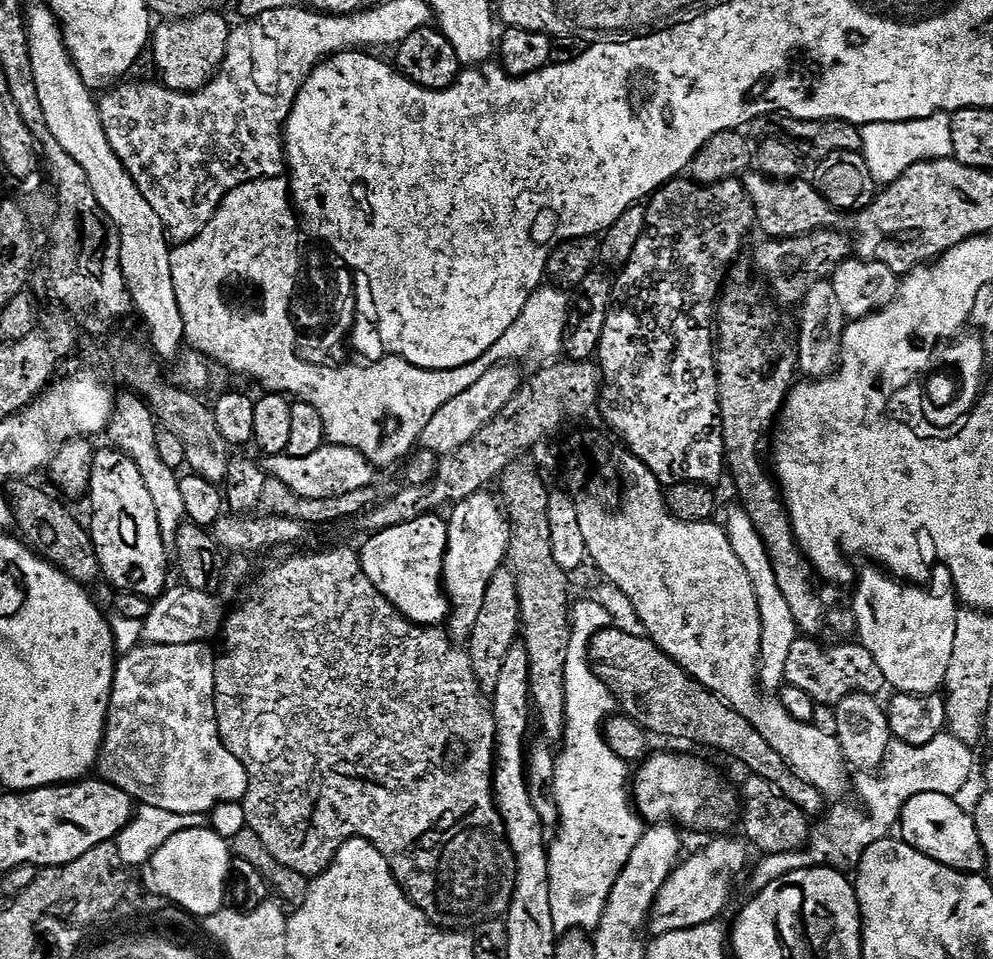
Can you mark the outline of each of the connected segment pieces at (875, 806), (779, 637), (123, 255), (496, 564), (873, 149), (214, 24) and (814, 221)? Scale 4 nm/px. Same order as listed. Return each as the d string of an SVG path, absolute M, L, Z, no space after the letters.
M943 732L925 746L893 741L883 762L883 770L859 771L854 778L854 788L866 801L868 814L848 802L836 802L815 821L807 845L798 852L765 855L764 861L752 872L753 893L761 892L770 882L803 868L832 868L836 872L855 869L862 854L874 844L889 837L899 823L905 804L917 794L946 794L959 797L974 772L975 752L949 732Z
M736 504L726 512L725 520L722 520L722 527L730 538L734 552L738 555L739 561L746 566L746 572L750 574L752 585L755 588L755 597L758 598L760 625L762 626L762 638L760 639L760 675L761 687L768 692L779 691L785 683L785 670L787 657L793 642L798 639L800 631L794 622L794 614L791 613L778 589L777 578L774 577L772 559L765 548L765 542L757 532L753 520L743 508L743 505Z
M47 6L36 8L27 15L26 27L32 73L48 131L82 166L82 170L86 170L90 190L94 190L100 208L112 219L112 224L118 230L122 274L128 283L128 293L132 295L132 307L138 314L140 311L152 335L151 351L156 351L153 353L165 361L175 361L181 355L180 347L185 347L186 341L182 310L178 310L178 294L174 294L174 274L170 270L172 248L162 226L162 218L154 214L154 206L146 202L142 190L138 190L134 178L126 170L124 161L120 160L108 141L97 97L80 77L80 71L68 50L68 43L64 41L64 29L60 27L55 13Z
M485 490L470 494L470 498L451 509L452 516L448 520L448 552L444 556L442 588L446 596L448 592L448 600L452 603L446 628L460 642L471 637L474 622L478 622L478 614L482 611L482 598L486 598L486 588L494 574L505 567L508 544L512 540L506 509L490 493Z
M949 113L931 115L924 120L905 123L872 123L861 127L864 160L877 183L887 186L904 176L912 165L926 160L943 160L953 157L953 128Z
M205 10L185 20L168 18L157 23L150 40L150 56L160 71L159 79L175 92L199 92L220 71L232 28L216 10Z
M752 170L743 177L742 183L752 198L752 205L756 211L756 224L765 232L765 237L802 236L812 233L816 229L835 229L837 227L837 213L832 205L809 181L807 184L804 178L796 178L789 182L769 178L759 170Z

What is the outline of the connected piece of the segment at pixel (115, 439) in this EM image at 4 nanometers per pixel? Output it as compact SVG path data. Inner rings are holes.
M126 392L117 397L116 409L112 415L112 421L108 425L107 440L113 447L124 451L138 466L142 473L142 480L150 491L150 498L154 501L155 513L158 514L159 530L166 544L176 541L177 532L185 523L186 514L183 505L179 475L165 464L161 452L157 446L158 422L154 411L148 403L137 393Z

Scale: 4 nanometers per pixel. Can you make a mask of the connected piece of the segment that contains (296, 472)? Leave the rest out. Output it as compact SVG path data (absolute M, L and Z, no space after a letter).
M325 443L323 448L314 450L314 454L294 458L290 455L267 457L266 472L269 477L280 480L288 491L311 500L325 500L342 494L353 493L363 488L373 487L372 479L378 473L378 468L363 456L357 449L342 445Z

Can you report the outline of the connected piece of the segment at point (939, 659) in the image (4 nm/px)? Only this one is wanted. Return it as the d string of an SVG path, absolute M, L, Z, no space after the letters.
M868 567L872 568L866 569L860 576L860 585L856 588L856 603L854 603L857 616L855 635L859 643L863 644L866 650L870 650L870 654L874 654L874 662L878 662L882 670L885 685L892 687L893 684L896 692L909 692L915 696L939 693L944 686L950 658L954 656L957 601L947 600L944 596L935 596L934 593L927 592L924 586L905 582L879 567Z

